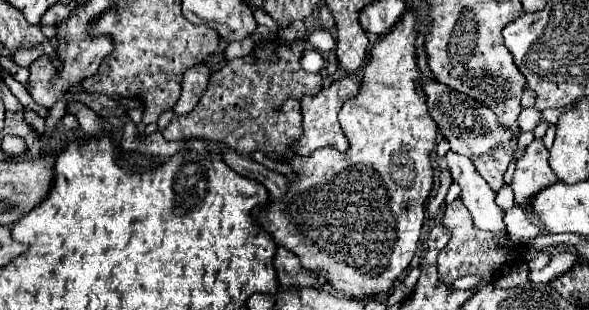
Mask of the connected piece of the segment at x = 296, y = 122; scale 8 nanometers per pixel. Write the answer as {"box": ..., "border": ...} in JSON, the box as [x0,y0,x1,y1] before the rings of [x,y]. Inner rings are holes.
{"box":[162,41,322,157],"border":[[[264,41],[260,47],[254,47],[250,55],[232,59],[212,75],[212,81],[208,83],[208,89],[200,97],[198,105],[188,115],[174,117],[162,135],[166,137],[166,141],[178,141],[178,139],[190,139],[190,137],[222,141],[242,155],[250,155],[252,151],[262,151],[274,157],[292,157],[294,151],[290,149],[290,145],[302,133],[300,99],[304,95],[316,95],[322,89],[320,75],[302,75],[304,71],[300,66],[300,58],[306,49],[304,45],[306,41],[296,41],[290,45],[284,45],[278,41]],[[278,105],[282,107],[282,111],[276,111]]]}

